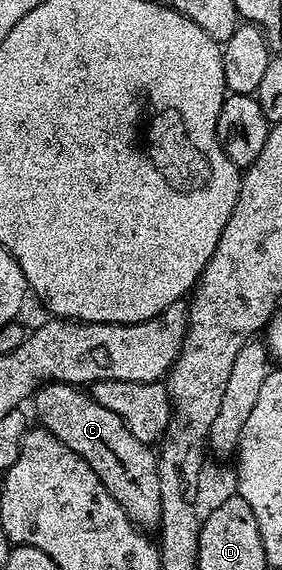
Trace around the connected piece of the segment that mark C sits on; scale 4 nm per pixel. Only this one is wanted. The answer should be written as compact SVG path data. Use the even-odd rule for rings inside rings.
M56 382L42 384L33 393L32 404L34 410L37 411L36 423L55 438L59 438L59 442L63 442L63 446L75 450L75 454L79 454L79 458L83 458L87 462L87 466L91 466L91 470L95 470L95 474L99 478L99 482L103 482L107 494L111 494L111 498L115 498L115 502L119 502L119 506L125 511L132 524L142 530L156 529L160 525L163 502L159 502L157 452L150 445L139 442L139 438L135 438L135 434L131 434L131 430L127 430L127 426L123 422L123 418L119 418L119 414L111 414L111 410L99 406L99 402L95 402L88 391L71 384Z

